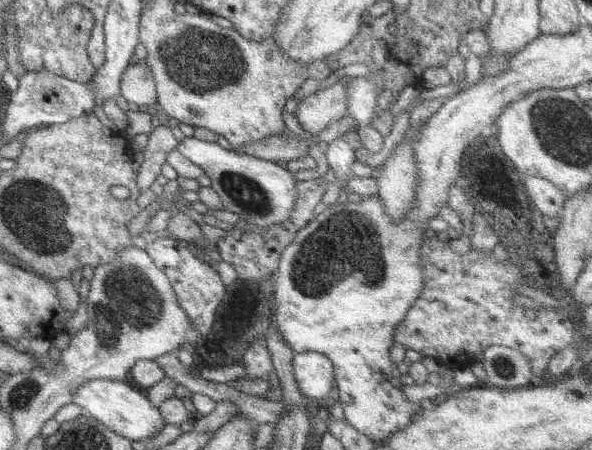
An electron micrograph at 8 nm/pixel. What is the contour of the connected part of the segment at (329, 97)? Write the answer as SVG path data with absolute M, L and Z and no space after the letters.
M336 82L324 89L307 95L298 103L294 116L300 123L300 127L316 135L322 129L338 119L342 119L346 113L347 87L342 82Z

